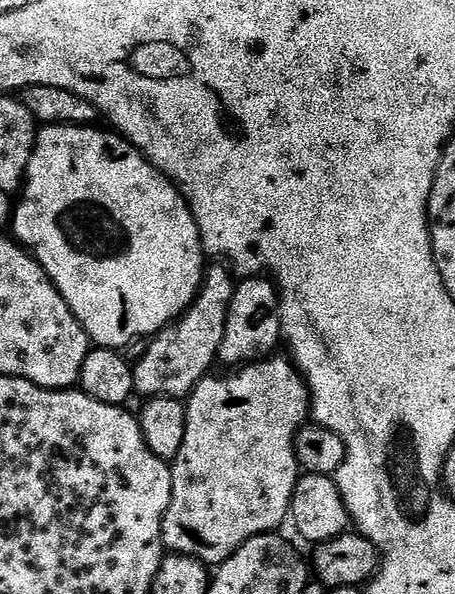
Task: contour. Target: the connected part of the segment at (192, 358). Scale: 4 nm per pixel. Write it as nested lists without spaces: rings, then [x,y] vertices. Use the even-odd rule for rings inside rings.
[[[210,265],[205,271],[205,280],[201,283],[201,291],[197,293],[195,299],[188,310],[175,322],[162,328],[160,332],[152,335],[149,347],[145,350],[145,355],[133,366],[133,389],[138,395],[142,394],[142,399],[153,398],[177,398],[184,399],[192,394],[198,384],[210,373],[209,370],[218,361],[217,353],[223,344],[223,332],[227,328],[227,316],[231,308],[231,296],[235,285],[235,274],[228,265]]]

